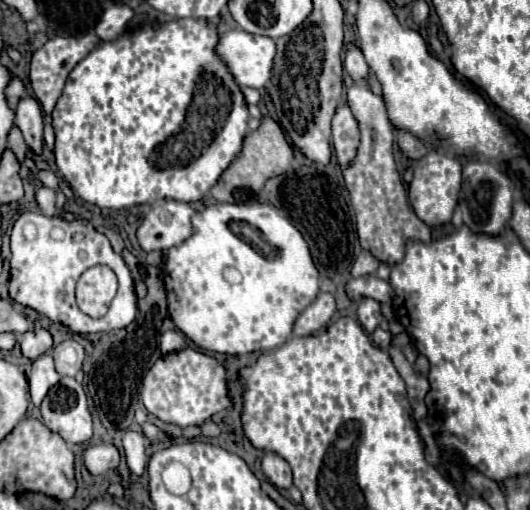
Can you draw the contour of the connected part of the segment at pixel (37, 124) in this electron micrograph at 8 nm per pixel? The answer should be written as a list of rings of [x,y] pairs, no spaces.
[[[28,96],[18,102],[16,108],[16,124],[22,130],[26,144],[40,154],[42,152],[42,110],[36,98]]]

